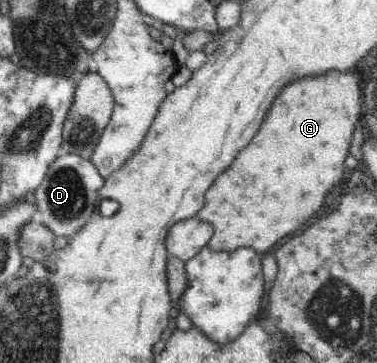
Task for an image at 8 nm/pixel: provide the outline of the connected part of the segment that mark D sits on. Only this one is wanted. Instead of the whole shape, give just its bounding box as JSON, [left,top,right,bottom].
[33,152,105,239]

